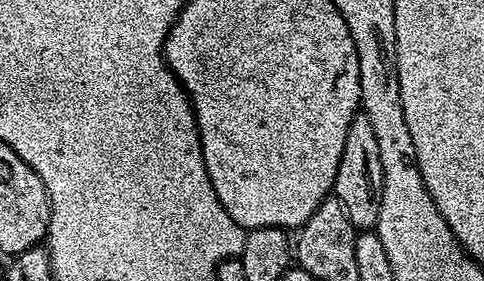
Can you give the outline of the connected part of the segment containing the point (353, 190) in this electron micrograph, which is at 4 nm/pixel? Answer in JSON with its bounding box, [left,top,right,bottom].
[332,114,383,229]

